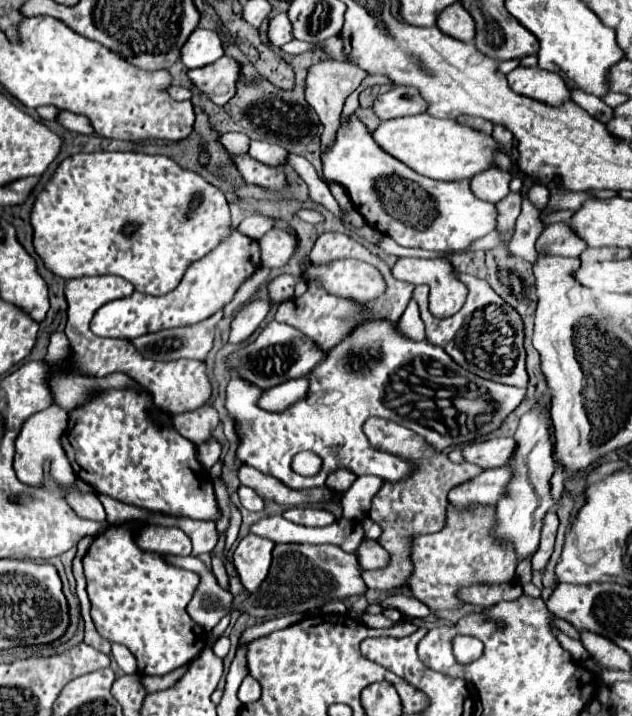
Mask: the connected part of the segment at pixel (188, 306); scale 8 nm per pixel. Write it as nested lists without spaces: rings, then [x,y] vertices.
[[[236,227],[231,233],[216,249],[190,265],[176,291],[166,293],[164,297],[150,297],[134,291],[124,299],[108,301],[94,314],[90,323],[91,331],[100,337],[134,339],[160,329],[200,323],[218,309],[226,307],[234,299],[238,287],[262,267],[258,241],[244,235]]]

